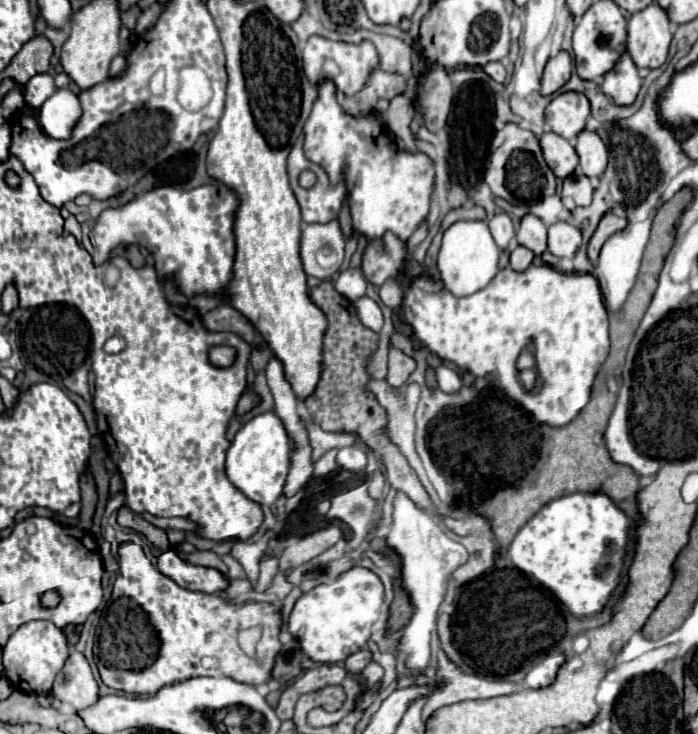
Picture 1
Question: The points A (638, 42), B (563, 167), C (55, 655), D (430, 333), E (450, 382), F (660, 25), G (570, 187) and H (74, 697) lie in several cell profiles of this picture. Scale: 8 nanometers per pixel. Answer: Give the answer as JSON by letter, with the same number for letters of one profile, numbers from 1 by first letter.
{"A":1,"B":2,"C":3,"D":4,"E":5,"F":1,"G":6,"H":7}

